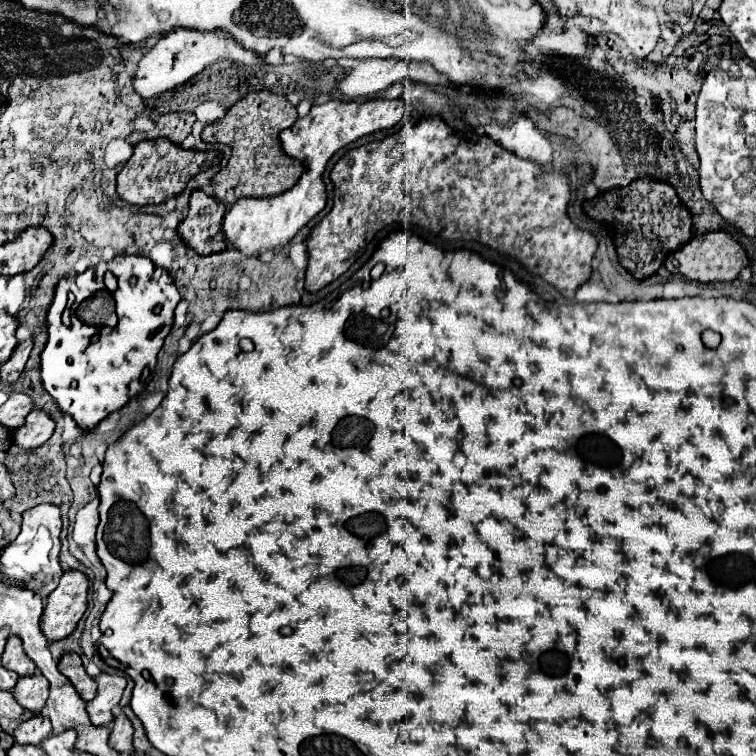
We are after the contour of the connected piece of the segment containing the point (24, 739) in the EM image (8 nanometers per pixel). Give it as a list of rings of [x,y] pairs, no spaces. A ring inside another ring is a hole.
[[[36,715],[28,721],[22,721],[14,731],[14,739],[20,745],[40,745],[50,735],[52,735],[52,725],[44,715]]]

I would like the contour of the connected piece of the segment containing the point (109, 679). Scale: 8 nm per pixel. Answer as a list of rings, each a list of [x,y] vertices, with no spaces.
[[[98,675],[94,677],[98,683],[98,693],[92,701],[86,703],[90,721],[94,727],[98,725],[110,725],[114,721],[114,707],[118,707],[120,697],[126,687],[126,679],[120,675]]]

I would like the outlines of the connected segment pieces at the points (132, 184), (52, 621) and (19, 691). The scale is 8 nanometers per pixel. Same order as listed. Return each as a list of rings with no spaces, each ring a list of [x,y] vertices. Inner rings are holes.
[[[152,139],[152,141],[140,141],[134,147],[134,155],[128,159],[128,163],[118,173],[118,195],[132,203],[132,205],[158,205],[164,203],[170,197],[180,195],[188,181],[206,171],[214,163],[214,151],[196,151],[196,149],[184,149],[180,145],[174,145],[168,139]]]
[[[66,571],[60,585],[46,599],[42,633],[48,641],[68,637],[88,609],[88,579],[80,571]]]
[[[36,671],[32,677],[20,677],[12,689],[12,695],[24,709],[40,713],[48,699],[48,679],[40,671]]]

